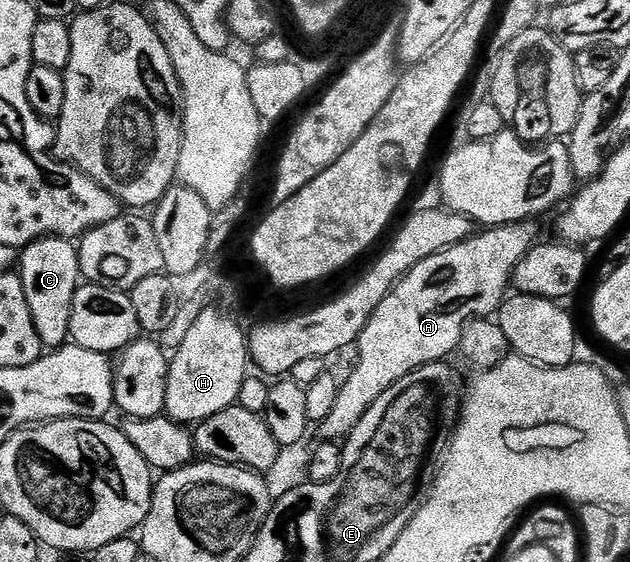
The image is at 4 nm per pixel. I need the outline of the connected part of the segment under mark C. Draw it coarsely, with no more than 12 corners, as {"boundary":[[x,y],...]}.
{"boundary":[[23,246],[17,272],[43,346],[68,344],[78,248]]}

